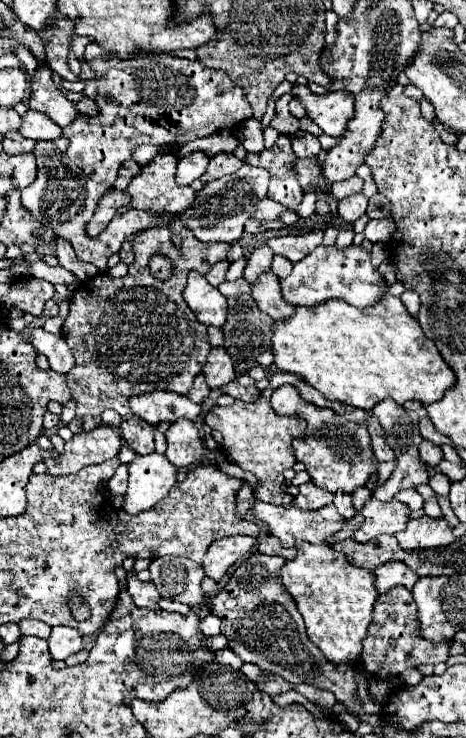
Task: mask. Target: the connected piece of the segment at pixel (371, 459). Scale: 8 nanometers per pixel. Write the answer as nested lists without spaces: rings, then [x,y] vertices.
[[[281,385],[271,395],[271,407],[277,415],[303,417],[307,421],[307,441],[295,441],[295,457],[307,467],[313,483],[331,493],[353,493],[363,487],[373,473],[377,473],[377,461],[371,451],[371,439],[365,425],[355,425],[327,407],[307,403],[293,385]]]

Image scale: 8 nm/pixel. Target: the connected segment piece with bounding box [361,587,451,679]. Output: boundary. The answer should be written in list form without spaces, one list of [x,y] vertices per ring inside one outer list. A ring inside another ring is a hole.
[[[395,587],[391,593],[379,595],[379,601],[375,605],[375,617],[373,623],[369,625],[367,637],[363,639],[363,653],[361,653],[361,663],[365,669],[381,679],[385,675],[399,675],[409,667],[419,667],[423,663],[435,665],[441,661],[449,659],[449,641],[433,643],[425,637],[419,635],[419,613],[415,599],[409,589]]]

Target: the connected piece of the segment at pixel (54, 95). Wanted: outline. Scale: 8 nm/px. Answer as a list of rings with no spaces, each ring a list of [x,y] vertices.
[[[39,67],[35,77],[31,79],[29,107],[39,113],[45,113],[59,127],[71,125],[71,121],[79,115],[77,103],[55,89],[51,81],[51,69],[47,67]]]

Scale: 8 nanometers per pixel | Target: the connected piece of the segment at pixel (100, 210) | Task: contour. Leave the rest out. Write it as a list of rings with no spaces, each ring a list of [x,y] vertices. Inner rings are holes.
[[[109,189],[109,191],[97,201],[97,209],[95,209],[93,221],[91,221],[89,227],[87,227],[89,237],[97,237],[97,235],[109,225],[109,221],[119,213],[119,209],[125,207],[125,205],[129,205],[129,203],[131,203],[131,197],[129,197],[125,191]]]

